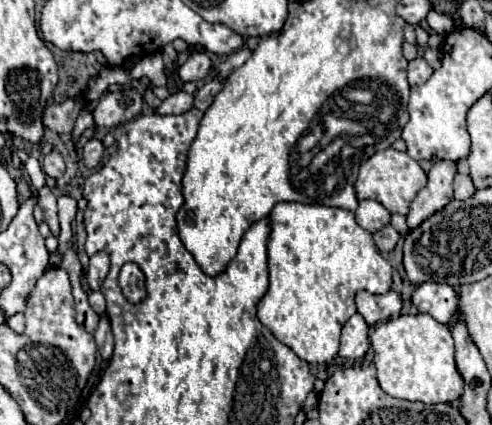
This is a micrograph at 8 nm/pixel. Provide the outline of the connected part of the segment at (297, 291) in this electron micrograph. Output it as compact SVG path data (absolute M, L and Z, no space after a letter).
M280 202L270 212L270 240L268 240L268 268L270 288L258 302L258 318L270 332L288 348L292 348L304 362L324 364L338 354L340 328L354 314L354 294L366 290L370 294L386 294L392 286L392 268L380 256L372 234L360 228L354 214L342 208L308 206L300 202Z

